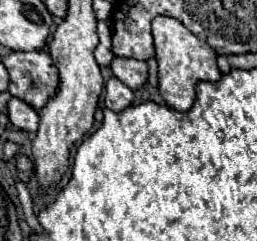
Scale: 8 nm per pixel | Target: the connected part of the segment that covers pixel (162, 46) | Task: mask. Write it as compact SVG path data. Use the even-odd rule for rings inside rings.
M157 16L153 20L153 40L155 56L159 62L159 92L171 108L187 112L195 100L195 84L199 80L217 82L221 78L221 72L215 64L217 54L205 40L199 40L179 20L169 16Z

